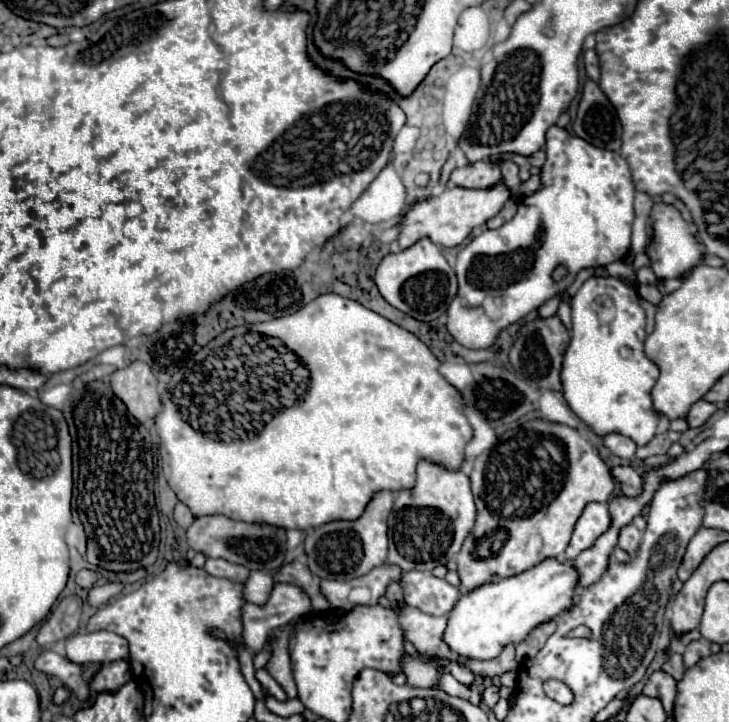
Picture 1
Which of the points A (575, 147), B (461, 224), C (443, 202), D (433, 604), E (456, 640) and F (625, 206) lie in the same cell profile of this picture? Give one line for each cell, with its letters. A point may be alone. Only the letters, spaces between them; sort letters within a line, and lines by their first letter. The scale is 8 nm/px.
A F
B C
D
E

